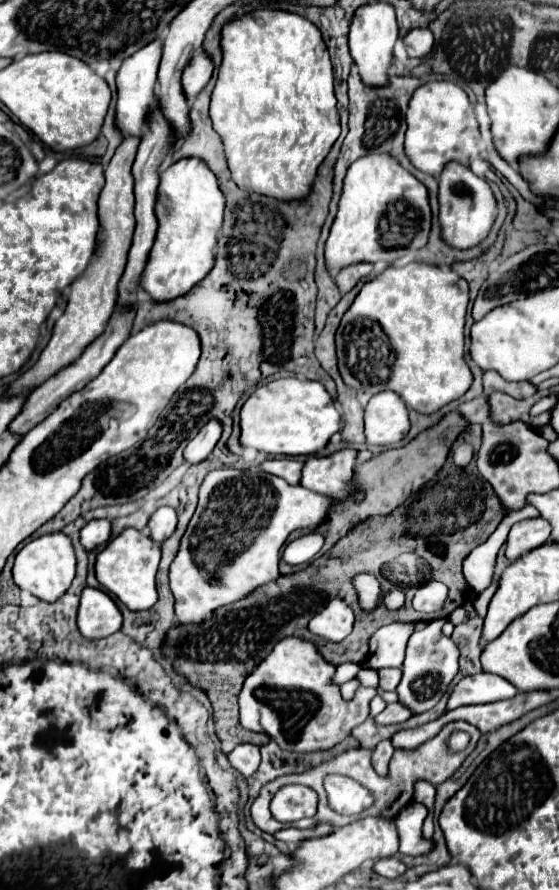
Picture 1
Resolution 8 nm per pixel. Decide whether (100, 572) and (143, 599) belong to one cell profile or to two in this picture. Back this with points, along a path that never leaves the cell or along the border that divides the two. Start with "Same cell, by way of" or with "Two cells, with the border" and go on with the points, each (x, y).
Same cell, by way of (117, 586), (141, 592)

